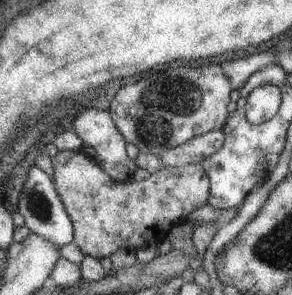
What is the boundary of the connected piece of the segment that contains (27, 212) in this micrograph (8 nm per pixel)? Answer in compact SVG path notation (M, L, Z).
M30 167L28 177L19 195L18 212L25 219L25 226L44 239L63 247L73 241L73 223L57 194L53 178L47 176L38 167Z

